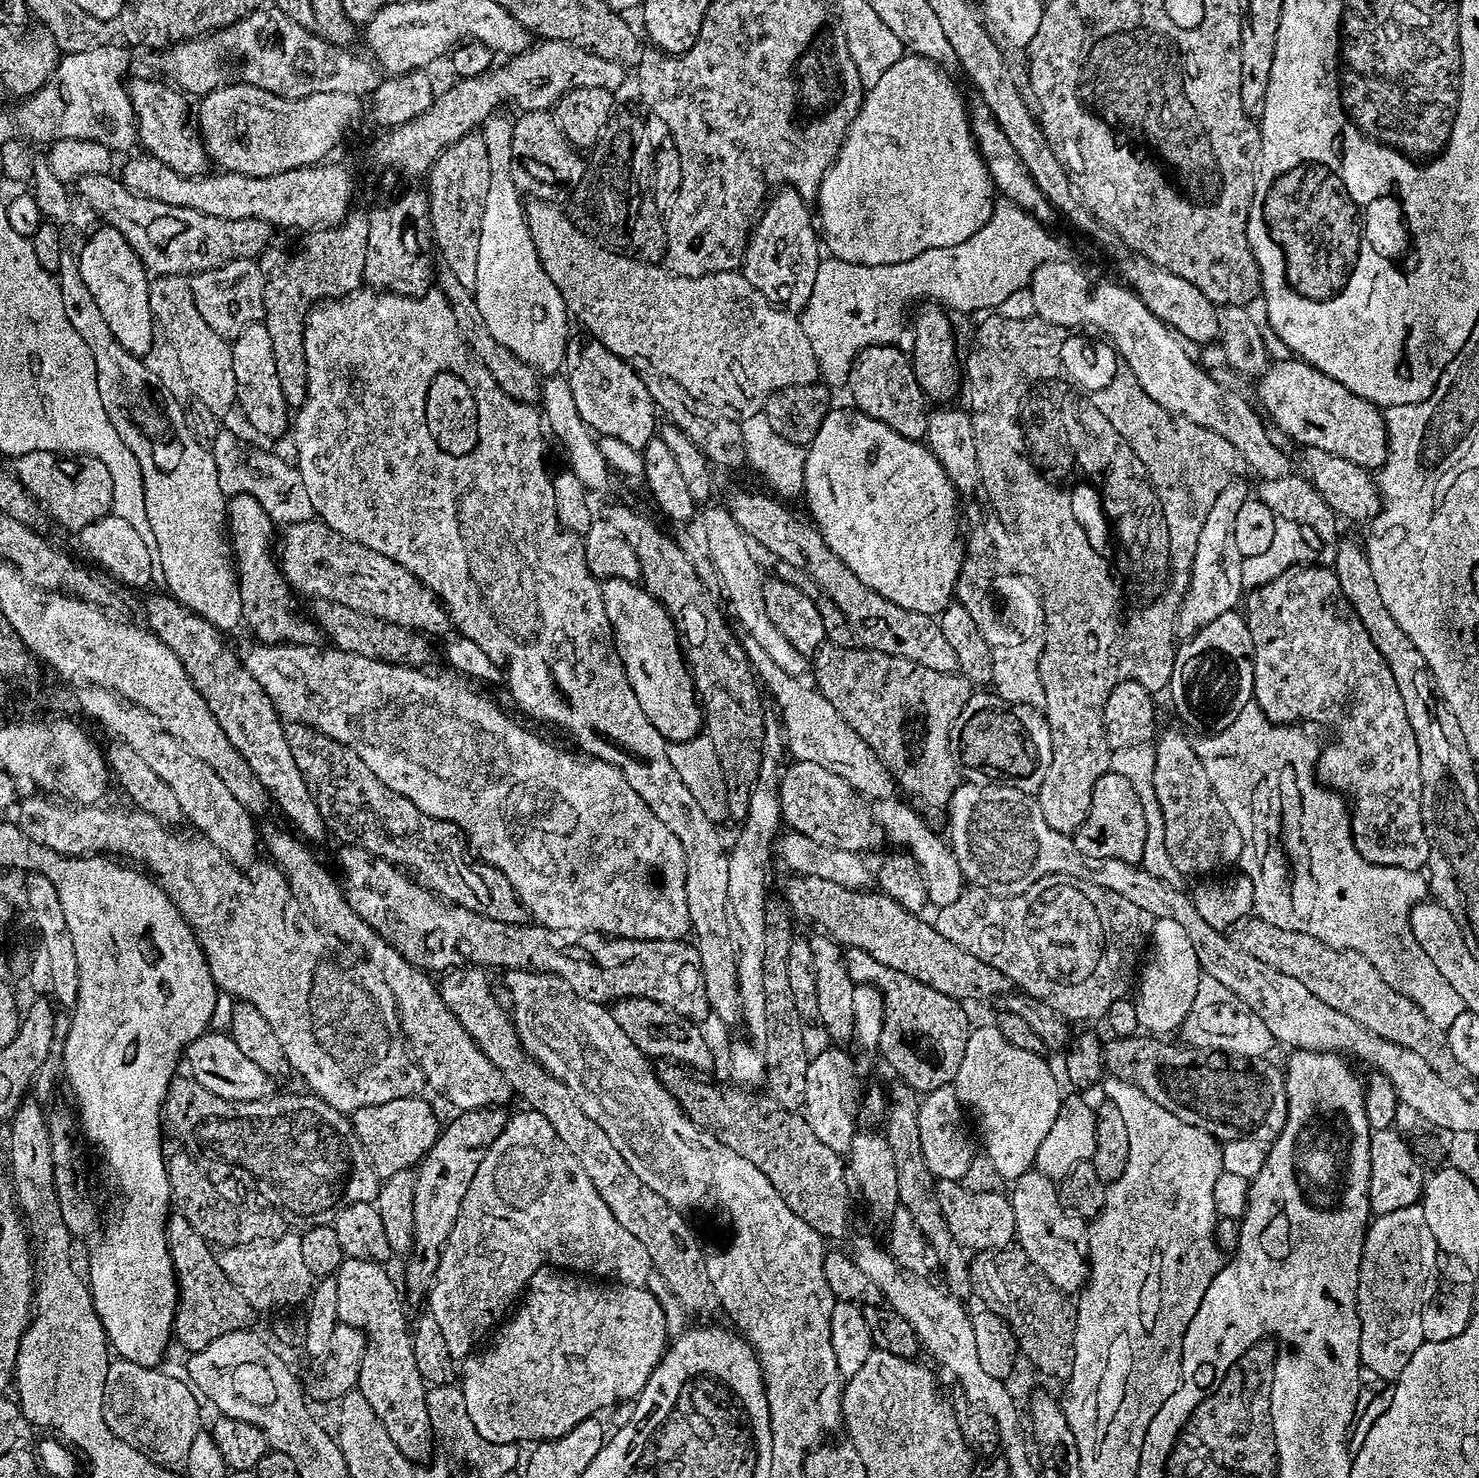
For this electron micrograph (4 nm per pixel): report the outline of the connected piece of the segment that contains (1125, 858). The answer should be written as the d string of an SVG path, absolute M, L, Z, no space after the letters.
M1105 772L1092 795L1092 809L1075 836L1079 852L1097 862L1110 862L1122 866L1127 872L1143 873L1144 859L1148 856L1150 828L1146 823L1146 808L1141 789L1125 775Z

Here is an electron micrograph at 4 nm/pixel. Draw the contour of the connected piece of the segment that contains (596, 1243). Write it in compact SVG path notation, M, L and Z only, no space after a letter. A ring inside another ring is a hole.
M523 1103L516 1108L501 1111L498 1117L500 1118L496 1122L496 1129L493 1132L491 1129L484 1146L490 1146L490 1143L498 1148L506 1146L502 1190L504 1210L490 1210L492 1214L459 1213L458 1220L454 1222L452 1240L432 1282L434 1320L453 1346L473 1343L489 1327L487 1324L492 1319L495 1321L505 1311L504 1303L513 1299L512 1291L516 1287L517 1291L527 1281L534 1266L539 1264L551 1260L567 1262L596 1274L638 1281L643 1281L644 1275L652 1272L650 1250L646 1250L645 1243L641 1243L641 1240L617 1219L616 1213L604 1199L603 1192L596 1186L585 1164L571 1145L564 1141L550 1115L544 1115L537 1107Z

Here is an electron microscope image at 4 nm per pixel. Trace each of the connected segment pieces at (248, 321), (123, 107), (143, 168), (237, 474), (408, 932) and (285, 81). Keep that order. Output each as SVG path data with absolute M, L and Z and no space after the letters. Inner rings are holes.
M255 259L226 262L209 272L191 277L194 306L210 325L210 330L223 340L231 341L246 326L257 323L264 314L264 276Z
M112 47L61 55L60 63L51 69L49 76L52 77L49 80L47 77L20 108L20 128L29 141L37 140L48 146L60 139L89 139L113 150L128 148L132 143L137 143L136 114L131 106L131 98L128 97L126 75L124 76L124 71L128 68L128 56L122 49Z
M553 40L541 41L540 45L524 52L515 59L516 65L497 65L493 73L465 82L454 82L450 88L431 99L425 114L414 118L401 129L394 130L391 134L378 134L375 141L364 147L356 162L350 158L343 158L336 164L325 168L291 168L285 172L279 172L273 176L243 176L237 172L225 172L216 170L213 176L201 174L196 176L183 176L177 170L166 166L158 158L149 154L141 154L124 164L122 179L136 196L154 198L158 202L166 202L168 206L186 206L190 210L202 210L202 214L214 214L214 218L258 218L268 224L280 228L301 228L301 233L325 232L342 230L359 219L371 224L387 213L392 203L396 200L400 188L408 196L416 197L423 193L424 183L430 178L432 168L443 155L444 150L457 145L472 128L485 125L495 115L494 107L510 100L516 104L520 112L549 111L563 101L569 92L583 87L611 87L621 89L625 80L621 71L599 59L593 53L570 49Z
M224 426L219 427L210 451L215 458L219 486L225 497L237 496L240 493L250 494L257 498L272 522L280 526L308 521L315 517L315 504L310 498L309 488L299 465L262 448L252 448L246 452L237 434L226 430Z
M358 844L343 845L336 854L343 884L354 910L416 968L442 974L463 964L506 966L508 970L530 967L536 972L555 973L575 991L585 992L590 998L598 998L607 1004L637 997L640 999L637 1001L660 1010L669 1007L667 1015L677 1021L703 1025L704 1012L710 1009L712 998L710 986L706 986L703 952L695 935L632 934L621 939L624 940L621 944L607 948L583 936L580 933L583 931L555 922L498 922L440 899L378 856L381 855ZM438 934L447 946L434 958L426 958L422 939ZM672 988L677 992L676 1004L672 1004Z
M274 4L261 6L236 24L191 40L182 40L161 51L160 68L180 92L201 98L221 87L229 79L228 55L236 53L242 62L239 79L258 86L275 96L299 102L316 93L351 91L373 93L378 84L378 72L366 58L352 57L351 51L330 46L304 30Z

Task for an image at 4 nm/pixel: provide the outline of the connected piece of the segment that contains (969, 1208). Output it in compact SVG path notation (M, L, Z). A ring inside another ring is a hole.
M955 1186L946 1193L946 1213L951 1224L957 1228L965 1245L981 1248L984 1254L993 1252L1011 1252L1021 1243L1020 1235L1020 1211L1018 1200L1015 1195L1007 1192L1007 1187L997 1186L990 1190L970 1190L963 1186Z

